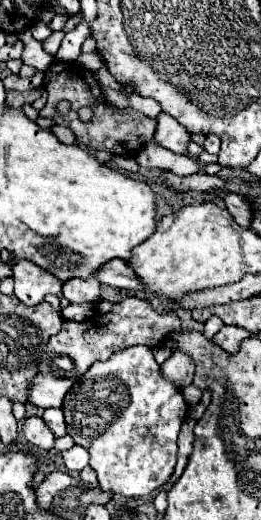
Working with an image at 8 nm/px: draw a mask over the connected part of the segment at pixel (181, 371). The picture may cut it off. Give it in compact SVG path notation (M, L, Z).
M172 352L172 356L160 366L162 376L176 384L176 388L184 390L186 386L192 384L192 376L194 376L194 368L192 368L192 360L188 360L188 356L184 356L184 352Z

